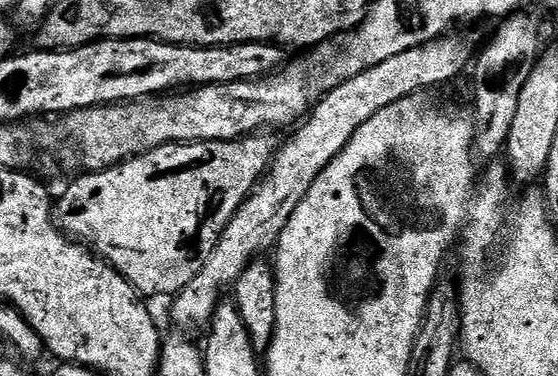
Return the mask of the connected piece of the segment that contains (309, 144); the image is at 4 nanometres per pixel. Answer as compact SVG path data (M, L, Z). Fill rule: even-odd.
M448 34L413 50L405 50L405 54L397 54L397 58L381 62L381 66L373 66L365 70L365 74L349 78L312 107L306 119L294 129L295 134L276 151L267 175L256 184L255 191L239 207L237 214L233 214L229 226L225 226L213 254L209 254L209 262L205 262L193 282L189 282L189 286L174 297L171 316L181 327L206 329L210 325L215 308L224 299L223 291L226 288L228 291L236 278L251 265L251 261L263 254L266 248L271 250L278 245L279 236L285 230L293 210L297 210L297 206L301 206L301 198L309 194L309 186L317 182L329 162L345 150L353 134L357 134L357 130L365 126L373 114L424 90L431 90L427 88L435 88L438 84L447 84L458 78L459 71L467 63L467 67L472 63L473 52L471 56L470 46L455 35Z

